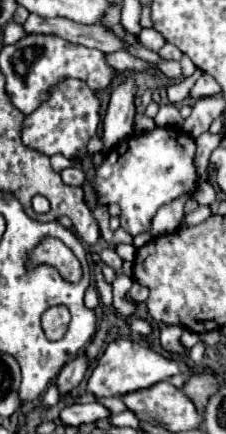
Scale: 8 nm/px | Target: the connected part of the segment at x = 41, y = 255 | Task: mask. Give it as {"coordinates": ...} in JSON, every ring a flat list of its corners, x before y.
{"coordinates":[[47,237,39,243,37,249,29,253,29,267,35,267,39,263,53,265,67,281,79,281,81,279,81,265,79,259,73,255,69,247,65,247,59,239]]}

